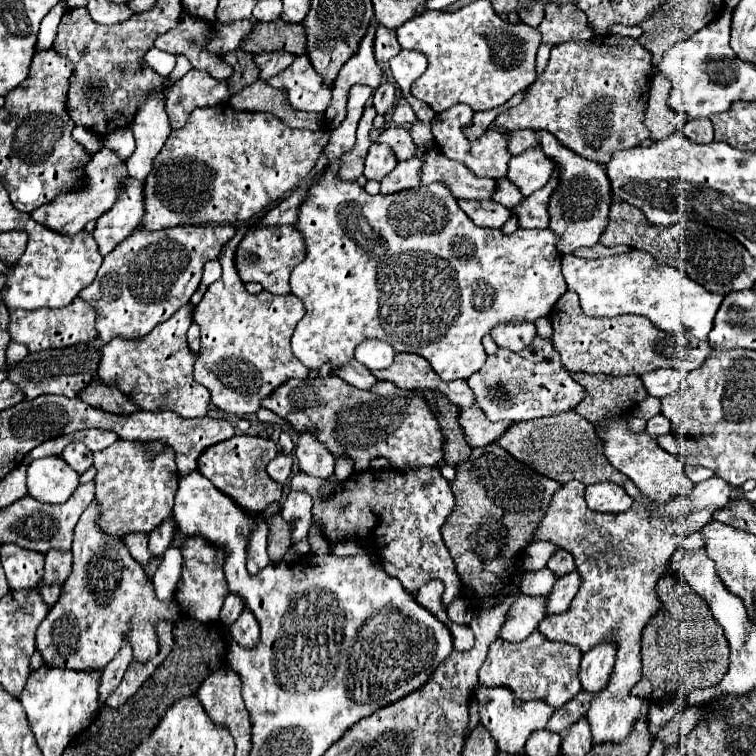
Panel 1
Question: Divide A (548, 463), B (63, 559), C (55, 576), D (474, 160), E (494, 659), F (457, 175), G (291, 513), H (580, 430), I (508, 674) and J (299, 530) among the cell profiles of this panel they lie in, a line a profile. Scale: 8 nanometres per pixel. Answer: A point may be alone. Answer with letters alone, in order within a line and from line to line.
A H
B C
D
E I
F
G J

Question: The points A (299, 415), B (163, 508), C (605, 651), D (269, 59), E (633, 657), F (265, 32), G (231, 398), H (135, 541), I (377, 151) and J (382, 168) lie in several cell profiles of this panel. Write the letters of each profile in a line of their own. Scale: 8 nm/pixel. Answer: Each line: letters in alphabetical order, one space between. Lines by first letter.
A
B
C
D
E
F
G
H
I J

